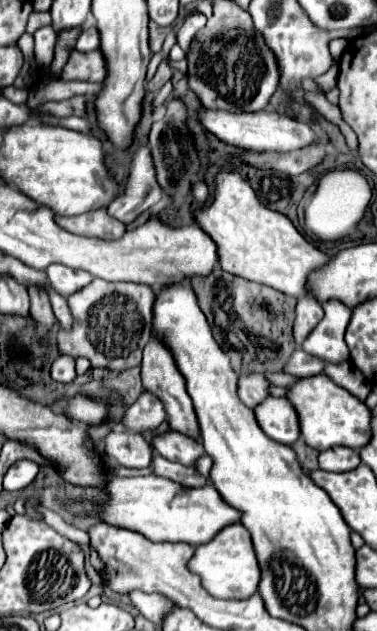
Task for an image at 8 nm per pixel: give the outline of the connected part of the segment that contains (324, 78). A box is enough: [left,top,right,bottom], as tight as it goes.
[316,58,340,90]

